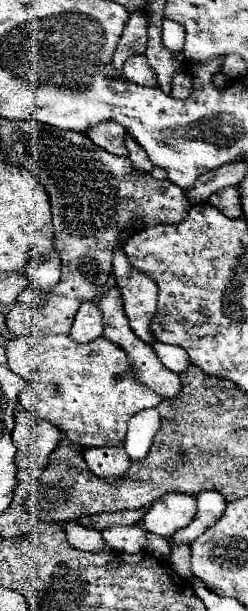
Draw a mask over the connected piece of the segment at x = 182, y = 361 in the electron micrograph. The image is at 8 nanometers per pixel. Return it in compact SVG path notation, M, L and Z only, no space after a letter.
M153 342L153 348L159 356L159 360L165 364L165 368L169 368L171 372L183 372L191 362L189 356L185 354L185 350L171 346L171 344L163 344L163 342Z

